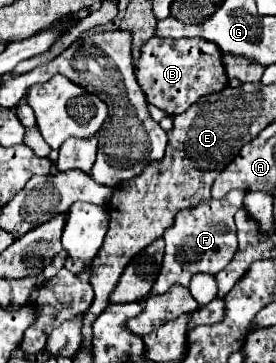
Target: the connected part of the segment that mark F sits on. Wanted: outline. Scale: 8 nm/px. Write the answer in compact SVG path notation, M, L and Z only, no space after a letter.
M231 190L225 198L221 200L209 200L201 202L191 208L183 208L175 214L173 226L169 226L163 234L165 240L165 264L159 270L159 276L149 292L149 296L155 294L165 294L171 286L179 284L183 288L189 288L191 276L197 272L205 272L215 276L221 272L237 252L237 228L235 228L235 212L243 204L245 192Z

